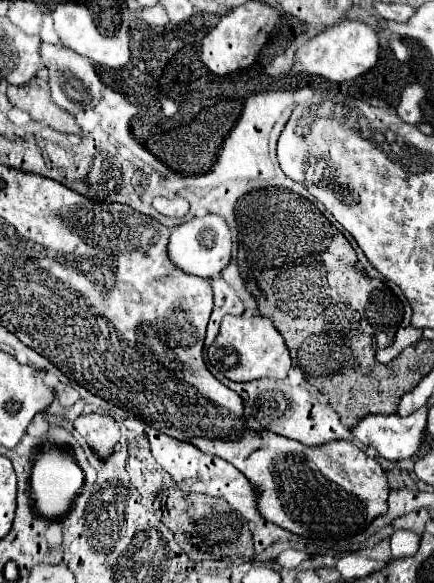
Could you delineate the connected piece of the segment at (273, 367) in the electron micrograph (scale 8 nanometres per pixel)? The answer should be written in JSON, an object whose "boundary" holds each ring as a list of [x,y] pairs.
{"boundary":[[[231,316],[223,318],[215,342],[207,350],[211,366],[233,382],[249,382],[255,378],[285,378],[291,370],[291,356],[275,324],[263,316]]]}

